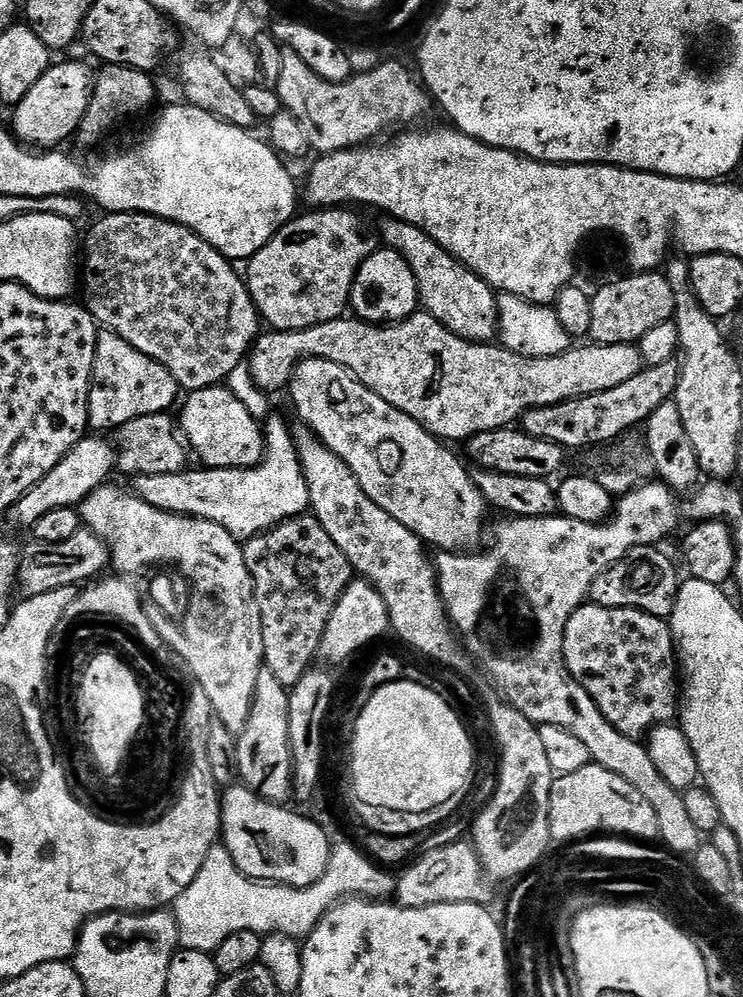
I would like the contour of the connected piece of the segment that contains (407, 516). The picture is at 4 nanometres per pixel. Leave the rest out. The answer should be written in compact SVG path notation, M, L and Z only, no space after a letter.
M312 356L303 360L292 375L290 393L292 404L296 407L295 415L310 426L310 430L358 478L362 490L390 518L398 518L402 526L406 526L413 534L420 537L425 545L436 547L436 550L472 550L480 540L480 531L484 528L484 515L490 512L490 505L484 495L472 481L472 472L464 469L464 464L445 446L432 436L410 414L402 414L386 398L378 398L374 390L370 390L346 366L338 366L338 362L326 362L322 358Z

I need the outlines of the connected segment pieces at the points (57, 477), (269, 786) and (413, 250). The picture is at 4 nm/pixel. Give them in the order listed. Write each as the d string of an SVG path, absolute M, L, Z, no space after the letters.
M92 434L80 440L64 455L64 460L50 470L43 478L21 498L16 505L8 509L6 516L18 527L30 530L38 518L50 514L50 510L59 508L76 508L96 488L105 487L109 483L108 475L116 468L116 453L99 435Z
M267 666L260 669L252 699L252 709L244 729L238 733L236 742L235 771L242 779L243 787L257 792L263 800L284 804L292 790L292 751L290 750L289 689L274 678Z
M384 218L380 232L378 228L378 236L387 247L402 254L410 270L414 270L423 311L464 340L492 342L497 339L500 331L500 311L496 305L498 296L478 274L455 260L445 248L434 242L434 238L418 230L418 226L410 226L404 220Z

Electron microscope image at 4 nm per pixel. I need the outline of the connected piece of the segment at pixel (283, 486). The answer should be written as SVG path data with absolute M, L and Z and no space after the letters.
M276 414L269 415L264 429L264 456L253 468L204 468L200 472L185 470L178 474L154 474L135 477L135 495L158 510L174 512L177 516L198 516L225 528L235 540L247 542L261 532L267 532L286 520L294 520L309 511L308 487L296 447L292 441L289 421Z

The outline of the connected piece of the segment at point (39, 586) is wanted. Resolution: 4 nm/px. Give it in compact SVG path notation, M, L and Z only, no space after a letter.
M80 527L74 538L57 544L24 544L20 554L20 569L17 571L18 588L25 597L50 594L54 590L84 586L95 581L110 561L110 545L88 528Z

